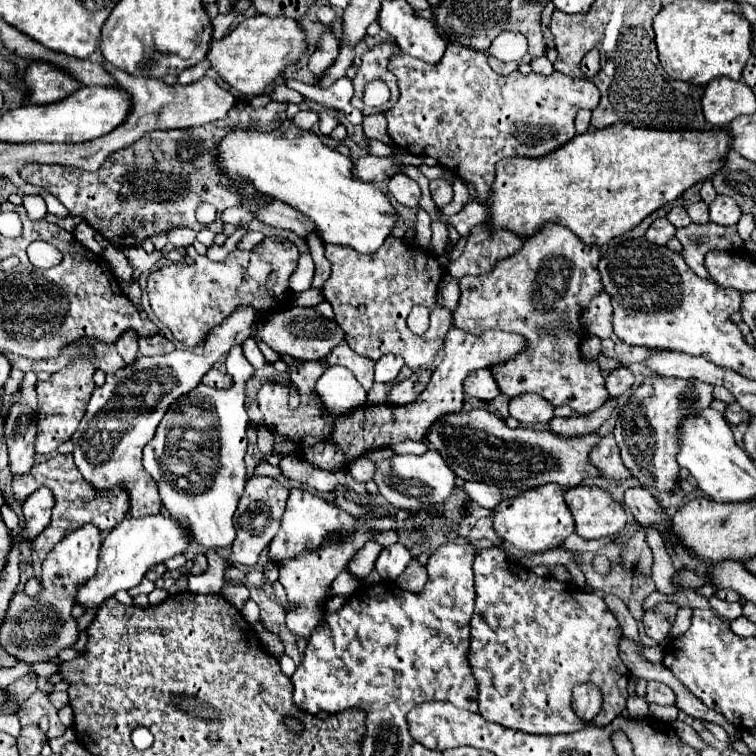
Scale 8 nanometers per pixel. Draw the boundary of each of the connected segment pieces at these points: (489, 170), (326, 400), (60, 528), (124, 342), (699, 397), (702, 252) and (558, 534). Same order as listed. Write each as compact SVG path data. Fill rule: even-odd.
M449 43L445 59L441 59L437 67L429 67L429 63L401 53L389 61L389 71L397 77L401 91L399 101L385 111L389 137L393 137L399 149L407 149L421 157L435 157L445 169L455 171L457 177L475 187L481 203L489 199L495 181L495 165L501 159L515 155L545 157L553 153L577 135L575 113L579 109L595 109L599 103L599 91L587 79L573 79L559 71L547 77L537 73L521 75L519 71L501 77L487 65L485 53L459 47L459 43Z
M329 367L317 381L317 393L327 411L331 411L335 417L339 417L339 413L351 413L355 407L367 405L367 391L345 367Z
M67 453L67 455L55 455L55 457L51 457L51 459L43 461L43 463L37 463L25 475L13 475L11 493L13 493L13 497L17 501L24 502L39 487L49 487L51 489L51 493L55 497L55 507L53 507L53 517L51 517L49 527L41 535L37 535L37 539L33 539L33 543L31 543L35 577L41 575L41 563L47 557L47 553L67 533L83 527L85 523L93 523L99 531L111 531L129 513L129 495L127 495L127 491L121 489L121 487L113 487L113 489L107 489L107 491L99 491L99 489L91 487L91 483L87 483L79 475L79 469L73 463L73 455L71 453Z
M127 329L117 341L115 341L115 347L119 351L119 355L125 359L125 363L133 363L137 359L137 331L135 329Z
M649 377L643 385L639 385L639 389L633 391L629 401L617 409L617 425L613 435L617 439L623 465L641 485L667 493L677 491L677 423L681 423L685 415L701 407L709 407L713 401L711 391L713 385L693 383L693 379Z
M715 223L707 225L689 225L677 229L675 235L683 245L683 257L689 267L703 279L711 281L709 271L705 269L705 255L713 249L737 249L743 247L743 241L737 235L737 227L721 227Z
M557 483L527 489L513 499L503 499L493 511L493 521L497 535L525 553L543 553L547 549L555 549L567 535L575 531L571 511L563 499L563 489Z

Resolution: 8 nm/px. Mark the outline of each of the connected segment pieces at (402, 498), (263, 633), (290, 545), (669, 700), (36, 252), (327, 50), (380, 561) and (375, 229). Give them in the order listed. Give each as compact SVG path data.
M429 449L423 455L393 455L391 459L375 461L375 475L373 481L379 493L397 509L419 509L419 507L433 507L443 503L455 487L455 475L445 467L445 461L437 451Z
M257 621L257 623L253 625L253 629L257 631L257 635L259 635L259 639L261 639L261 643L265 645L267 651L271 651L275 657L279 657L279 655L285 653L285 645L283 645L281 637L275 635L273 631L269 631L261 621Z
M291 489L285 515L281 517L281 527L271 541L269 557L275 563L281 563L281 561L285 561L293 555L299 555L303 549L315 549L317 545L325 543L327 531L347 533L347 531L353 531L353 527L355 527L355 519L349 513L337 509L333 503L327 503L325 499L321 499L315 493L309 493L309 491L303 491L303 489Z
M649 681L647 685L647 703L657 703L657 705L675 705L675 693L671 687L665 683Z
M34 241L27 248L27 255L38 269L49 269L61 262L61 252L44 241Z
M325 31L319 39L319 45L315 53L309 59L309 71L315 77L321 77L323 71L333 63L333 59L339 55L339 41L333 31Z
M393 543L389 547L383 547L381 555L377 557L375 569L381 575L383 581L395 581L411 561L411 553L401 543Z
M285 121L271 133L231 131L221 141L217 157L229 177L249 179L261 195L267 193L313 219L325 245L347 245L359 253L373 253L397 225L389 197L377 185L355 179L349 157L331 151L315 133L297 129L293 121Z

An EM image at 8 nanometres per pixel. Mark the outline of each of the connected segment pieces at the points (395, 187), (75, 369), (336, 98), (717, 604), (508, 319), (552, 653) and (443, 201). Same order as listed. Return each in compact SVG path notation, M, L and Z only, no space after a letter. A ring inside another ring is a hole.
M397 173L389 179L389 193L395 197L397 203L405 205L405 207L417 207L419 199L421 199L421 189L417 185L417 181L413 181L411 177Z
M83 347L81 357L67 367L59 369L53 373L47 381L37 383L37 397L39 397L39 419L37 419L37 443L35 451L37 453L51 453L55 451L61 443L69 441L71 435L77 431L79 421L85 415L85 407L89 403L89 397L95 389L93 383L93 373L97 371L95 363L91 361L93 357L93 347ZM89 357L89 359L85 359Z
M349 77L337 79L329 89L319 89L317 85L304 84L296 79L287 79L285 84L305 97L325 105L325 107L339 107L339 111L343 111L349 117L349 123L361 125L363 113L359 109L351 107L353 83Z
M715 595L709 599L709 605L711 605L711 609L719 615L719 617L723 617L723 619L727 619L727 621L733 621L733 619L737 619L739 615L741 615L741 603L729 603L729 601L721 601L721 599L717 599Z
M545 223L531 237L525 239L523 247L515 255L497 261L489 273L479 277L465 275L459 281L463 293L461 303L453 311L453 325L465 331L473 331L473 335L489 329L517 331L525 335L529 343L533 343L533 351L529 351L529 355L519 355L509 363L491 367L501 393L509 397L517 397L521 393L537 393L555 407L569 405L579 415L601 407L609 399L599 365L595 361L583 361L579 353L579 343L583 337L583 329L579 323L581 311L585 309L585 305L589 305L589 299L593 299L593 295L599 295L599 291L603 291L601 275L597 269L599 259L601 255L597 245L585 245L569 229L555 223Z
M503 547L477 551L475 563L475 613L471 619L469 661L479 685L479 713L493 723L533 735L575 733L588 725L605 727L621 715L627 703L629 671L619 657L619 639L623 635L619 621L605 601L593 593L581 591L575 583L563 583L555 577L539 577L521 563L505 559ZM597 683L603 691L601 713L586 723L571 709L571 687Z
M435 179L435 181L431 181L429 189L431 189L431 197L433 197L433 201L435 201L435 205L437 205L439 209L445 207L445 205L453 199L453 187L451 187L445 179Z

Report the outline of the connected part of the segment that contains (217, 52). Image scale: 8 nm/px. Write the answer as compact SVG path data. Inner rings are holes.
M259 15L243 19L223 39L213 39L207 53L207 61L217 73L217 77L223 79L229 87L237 89L247 97L255 97L265 93L267 87L271 87L271 83L283 71L295 65L305 55L305 49L305 33L299 27L299 23L295 23L289 17Z

